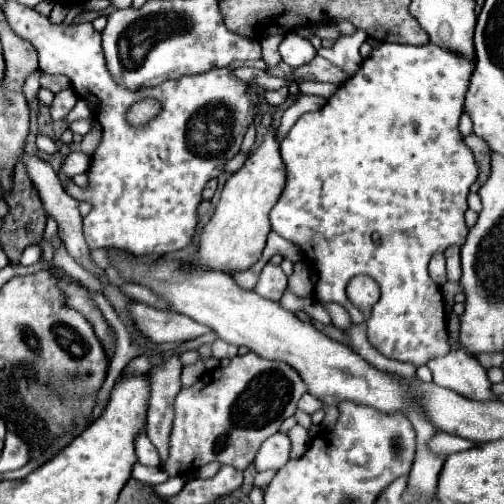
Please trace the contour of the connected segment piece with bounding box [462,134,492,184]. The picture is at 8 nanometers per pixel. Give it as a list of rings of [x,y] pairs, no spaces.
[[[476,134],[464,136],[462,140],[468,144],[468,148],[472,148],[474,156],[476,156],[476,160],[478,160],[478,164],[480,164],[480,176],[478,176],[478,182],[480,182],[480,184],[486,182],[488,176],[490,176],[490,152],[492,152],[490,146],[486,144],[486,140],[482,140],[482,138],[476,136]]]

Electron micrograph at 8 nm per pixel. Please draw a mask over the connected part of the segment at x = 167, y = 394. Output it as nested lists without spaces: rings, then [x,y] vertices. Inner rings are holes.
[[[180,354],[166,358],[166,364],[160,364],[150,372],[150,410],[148,410],[148,438],[158,448],[162,462],[168,456],[168,436],[174,418],[174,398],[182,390],[180,384],[182,364]]]

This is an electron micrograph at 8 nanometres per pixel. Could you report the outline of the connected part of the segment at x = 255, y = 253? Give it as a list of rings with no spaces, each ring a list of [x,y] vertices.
[[[270,128],[258,150],[252,152],[244,166],[226,180],[220,194],[220,202],[216,206],[216,214],[202,230],[194,266],[236,272],[250,268],[254,262],[258,262],[266,246],[266,236],[270,232],[268,214],[280,198],[284,186],[286,166],[280,156],[280,140],[276,138],[276,130]]]

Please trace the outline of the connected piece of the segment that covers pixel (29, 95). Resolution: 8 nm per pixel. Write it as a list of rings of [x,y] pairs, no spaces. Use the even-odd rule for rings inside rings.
[[[34,70],[28,78],[26,78],[26,84],[24,84],[24,96],[28,102],[34,102],[36,100],[36,94],[40,90],[40,76],[42,76],[42,70]]]

